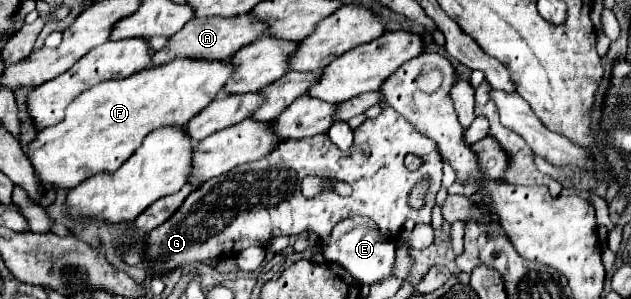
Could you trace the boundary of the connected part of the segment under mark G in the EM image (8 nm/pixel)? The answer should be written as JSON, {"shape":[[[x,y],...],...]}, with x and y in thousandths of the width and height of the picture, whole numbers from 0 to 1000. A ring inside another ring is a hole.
{"shape":[[[607,348],[607,375],[604,388],[597,388],[594,401],[578,401],[566,435],[563,435],[563,468],[559,488],[553,502],[537,502],[518,448],[506,448],[506,455],[493,455],[493,462],[480,462],[480,468],[452,468],[445,482],[436,488],[433,508],[426,508],[423,522],[404,535],[404,542],[391,542],[382,548],[369,569],[363,569],[360,582],[350,582],[347,595],[338,595],[331,609],[325,609],[322,622],[309,629],[284,689],[284,702],[265,729],[265,742],[258,742],[255,756],[249,756],[246,769],[239,769],[230,796],[230,863],[239,883],[239,903],[246,923],[261,923],[293,883],[303,876],[319,876],[331,896],[344,896],[350,876],[372,863],[379,843],[385,843],[395,823],[420,823],[429,796],[436,789],[461,789],[461,783],[477,783],[483,769],[499,776],[506,796],[518,789],[518,776],[525,776],[525,763],[537,742],[547,736],[550,722],[582,722],[588,729],[601,769],[616,789],[626,796],[632,789],[632,776],[639,769],[642,736],[655,736],[655,742],[670,742],[670,749],[683,749],[683,696],[689,682],[689,649],[696,642],[700,619],[700,542],[693,505],[693,482],[686,468],[667,468],[667,441],[655,441],[655,421],[632,388],[623,361],[613,361],[613,348]],[[642,515],[661,515],[674,535],[674,548],[667,555],[667,569],[661,575],[648,575],[639,548]],[[483,589],[518,589],[521,602],[537,602],[537,609],[550,609],[559,642],[553,656],[537,656],[537,649],[502,649],[496,662],[483,662],[474,635],[477,635],[477,602]],[[670,595],[680,595],[680,635],[674,656],[674,682],[667,702],[658,702],[645,682],[648,642],[651,629],[667,609]]]}

